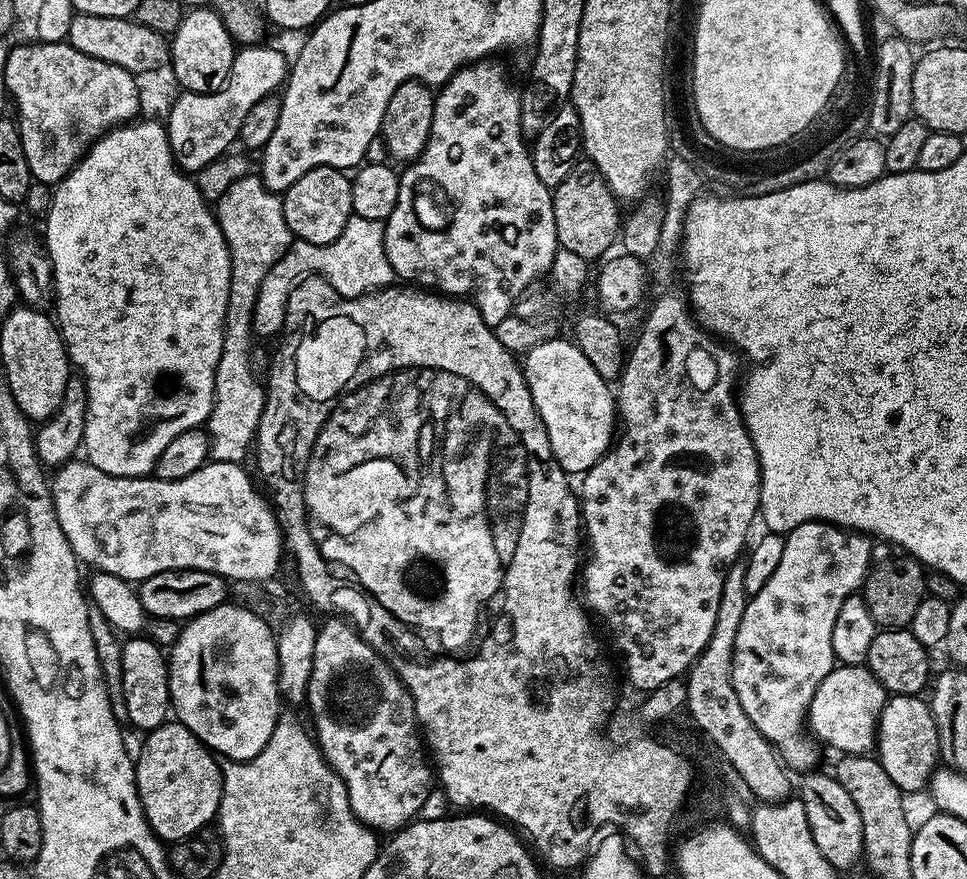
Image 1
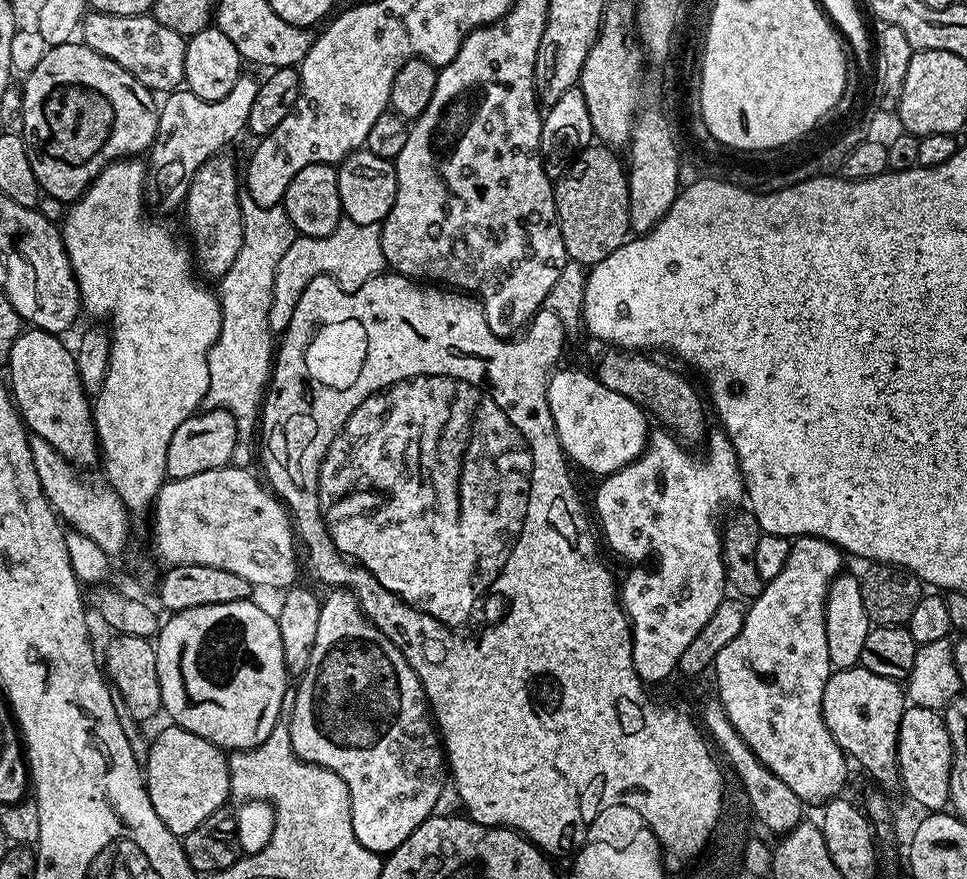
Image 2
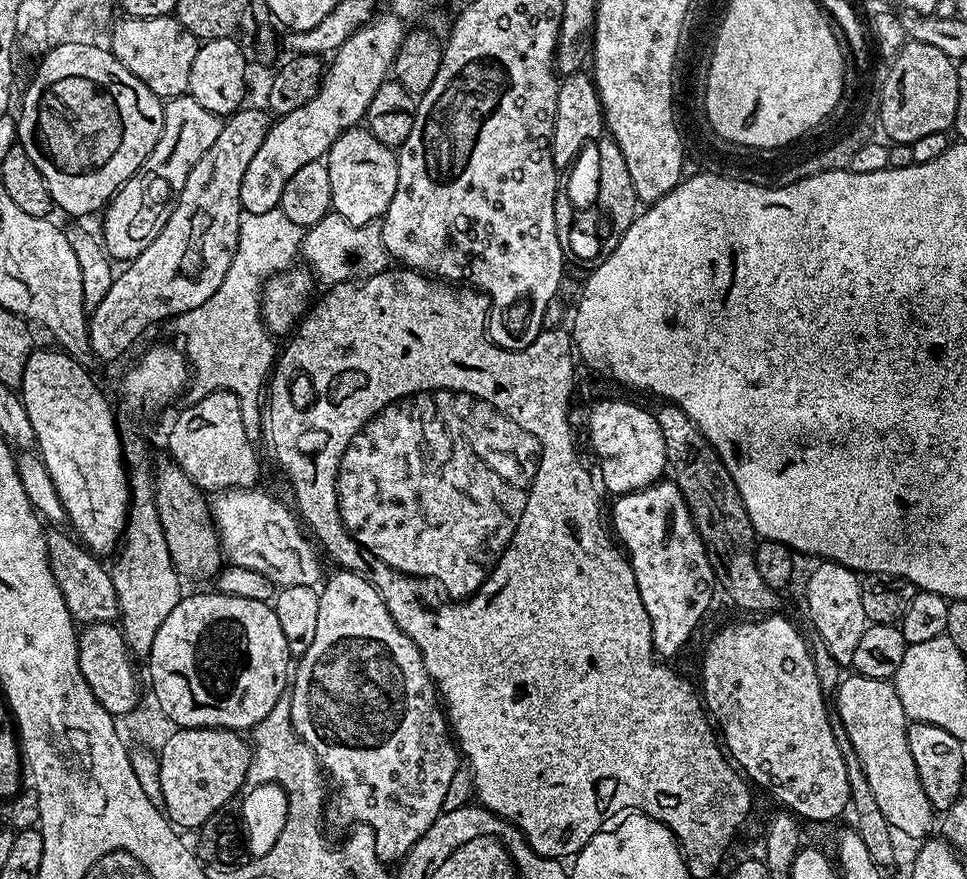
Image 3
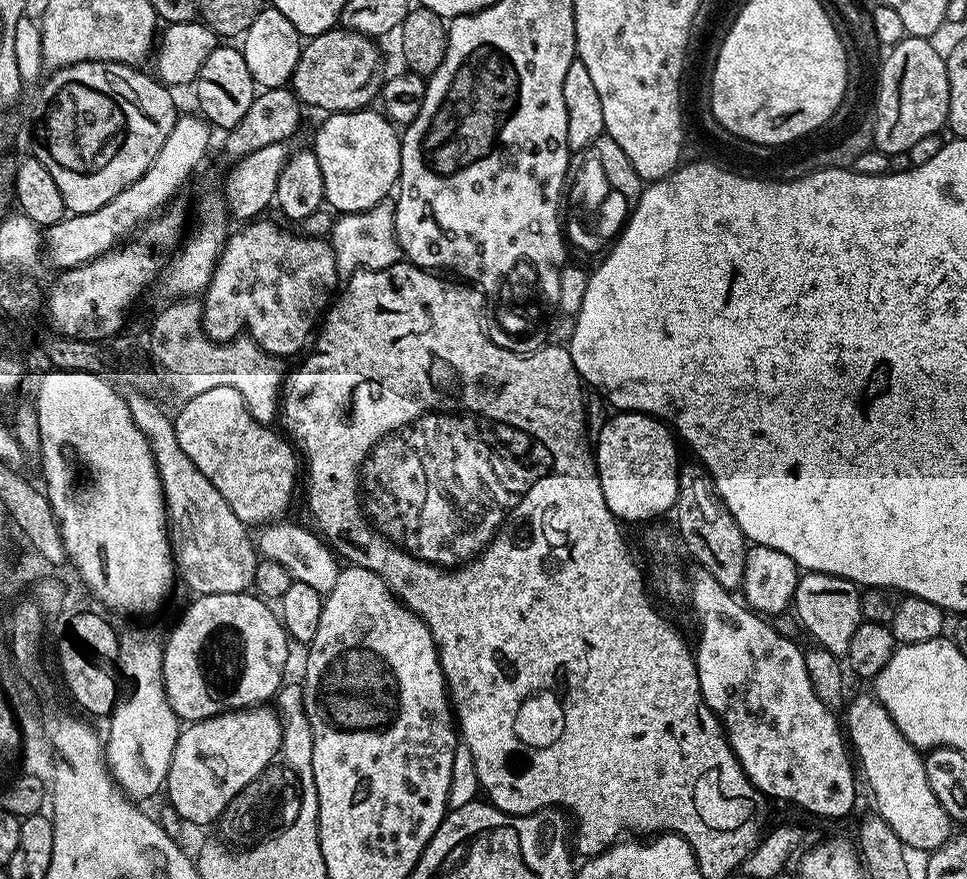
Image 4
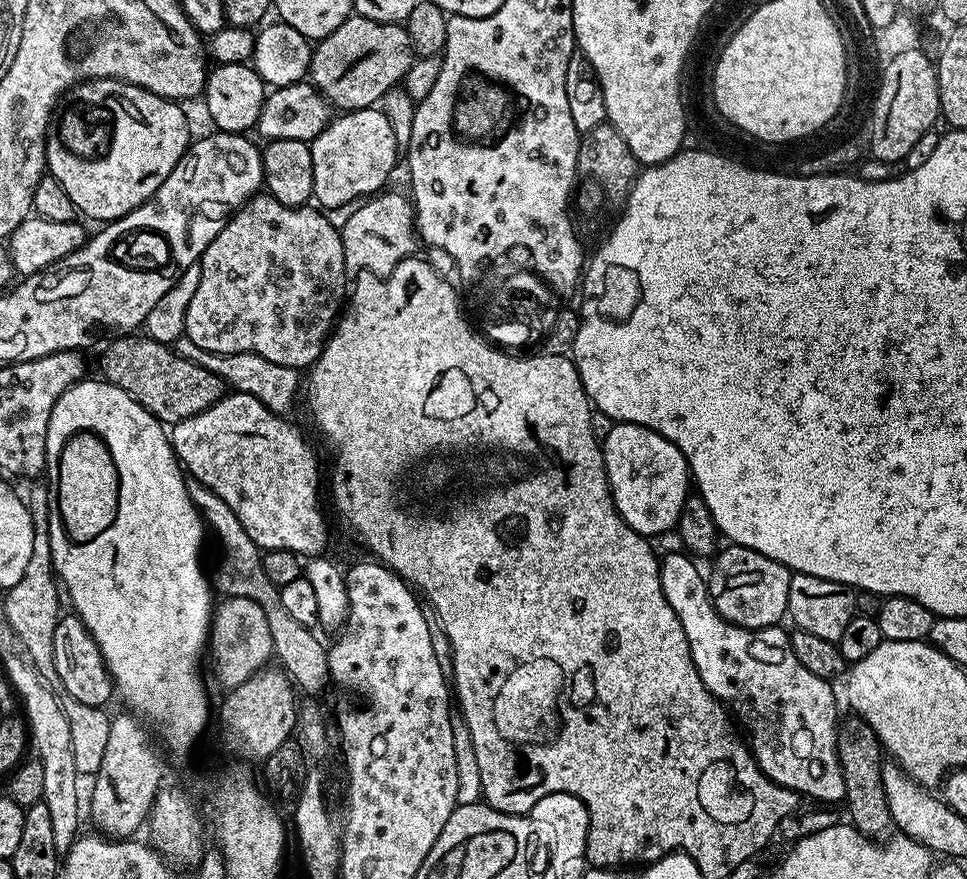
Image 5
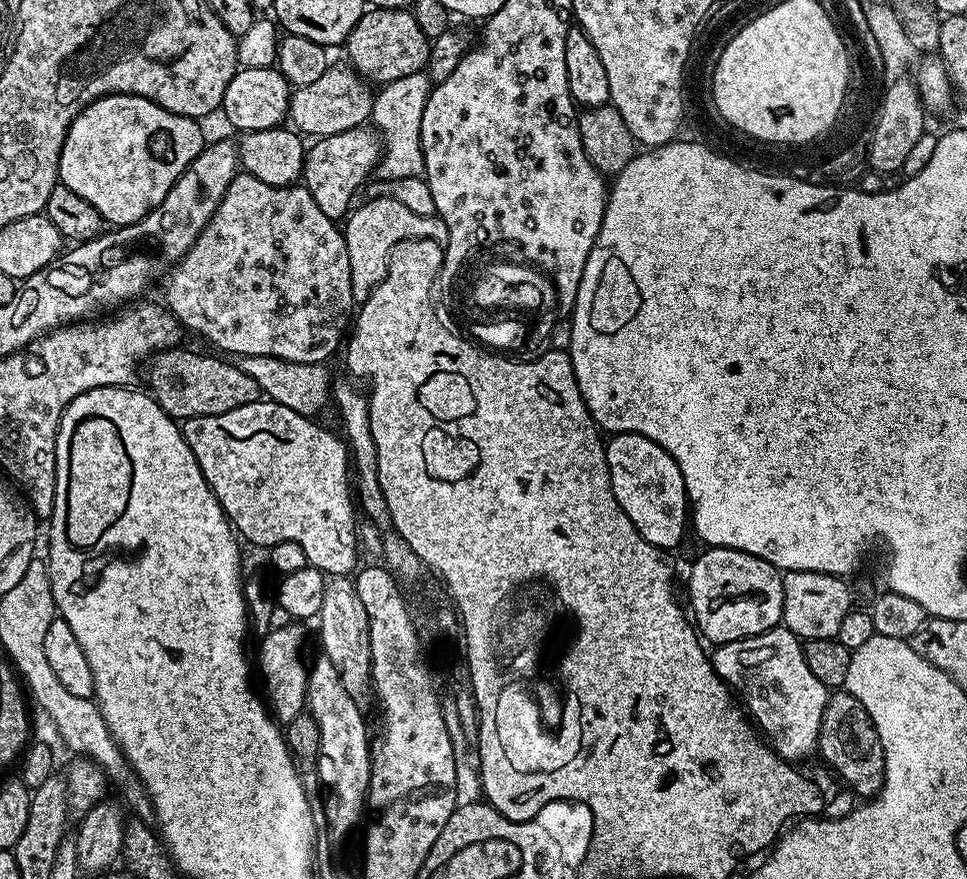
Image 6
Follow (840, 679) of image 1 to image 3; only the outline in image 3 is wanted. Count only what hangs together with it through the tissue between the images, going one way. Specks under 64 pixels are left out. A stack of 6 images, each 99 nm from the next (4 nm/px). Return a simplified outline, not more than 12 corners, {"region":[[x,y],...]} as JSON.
{"region":[[848,674],[834,712],[888,825],[923,841],[934,809],[895,683]]}

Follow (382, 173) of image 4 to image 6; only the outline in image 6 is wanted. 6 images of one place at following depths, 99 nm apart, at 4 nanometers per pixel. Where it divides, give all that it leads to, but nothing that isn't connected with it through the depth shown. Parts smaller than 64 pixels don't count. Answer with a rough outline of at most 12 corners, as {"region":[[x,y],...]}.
{"region":[[371,127],[319,137],[303,187],[343,221],[381,158]]}

